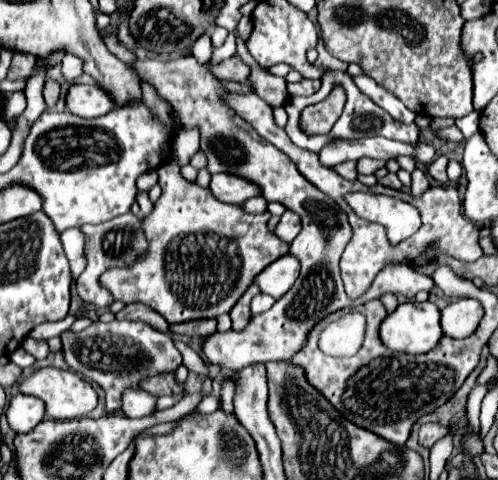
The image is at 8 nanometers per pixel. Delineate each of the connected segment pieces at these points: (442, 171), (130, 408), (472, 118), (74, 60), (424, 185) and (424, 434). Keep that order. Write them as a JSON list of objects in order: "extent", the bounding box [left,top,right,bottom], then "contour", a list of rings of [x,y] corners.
[{"extent":[428,156,448,184],"contour":[[[438,156],[438,158],[428,166],[430,176],[432,176],[436,182],[440,182],[440,184],[446,184],[446,182],[448,182],[446,164],[448,164],[448,158],[446,158],[446,156]]]},{"extent":[122,390,156,418],"contour":[[[128,390],[122,396],[122,412],[128,418],[144,418],[156,408],[156,396],[144,390]]]},{"extent":[456,112,480,138],"contour":[[[470,112],[468,116],[460,118],[460,120],[456,122],[456,126],[458,126],[460,132],[464,134],[464,138],[470,138],[470,136],[474,136],[474,134],[480,132],[480,130],[478,130],[478,120],[480,120],[480,114],[478,114],[478,112]]]},{"extent":[62,54,84,80],"contour":[[[66,54],[64,60],[62,60],[64,78],[66,78],[66,80],[72,80],[72,78],[80,76],[80,74],[82,74],[82,66],[84,66],[84,60],[80,60],[80,58],[74,56],[74,54]]]},{"extent":[412,168,430,196],"contour":[[[416,168],[412,178],[414,178],[414,182],[412,182],[412,194],[414,194],[414,196],[420,196],[424,190],[428,190],[428,188],[430,188],[430,182],[426,180],[426,176],[424,176],[422,168]]]},{"extent":[420,424,448,448],"contour":[[[426,424],[420,428],[420,444],[426,448],[432,448],[434,442],[440,440],[446,432],[448,432],[448,428],[444,428],[440,424]]]}]

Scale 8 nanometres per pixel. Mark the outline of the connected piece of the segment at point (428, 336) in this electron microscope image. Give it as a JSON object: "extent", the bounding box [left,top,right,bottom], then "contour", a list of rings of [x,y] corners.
{"extent":[378,302,442,354],"contour":[[[404,302],[400,304],[392,314],[388,314],[378,330],[378,336],[386,348],[392,352],[408,352],[408,354],[424,354],[432,350],[440,338],[442,338],[442,328],[440,328],[440,310],[432,302]]]}

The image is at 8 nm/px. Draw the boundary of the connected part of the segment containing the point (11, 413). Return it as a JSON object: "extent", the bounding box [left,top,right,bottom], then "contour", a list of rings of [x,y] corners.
{"extent":[6,394,44,434],"contour":[[[16,394],[6,408],[6,418],[10,428],[16,434],[24,434],[32,430],[44,416],[44,402],[34,396],[26,394]]]}

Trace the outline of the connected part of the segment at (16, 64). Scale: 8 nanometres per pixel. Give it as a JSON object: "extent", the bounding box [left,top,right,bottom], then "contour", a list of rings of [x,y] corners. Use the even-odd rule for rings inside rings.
{"extent":[8,52,34,80],"contour":[[[18,52],[12,58],[12,66],[8,70],[8,80],[18,80],[18,78],[26,78],[28,74],[32,74],[34,68],[34,60],[26,58],[26,54]]]}

